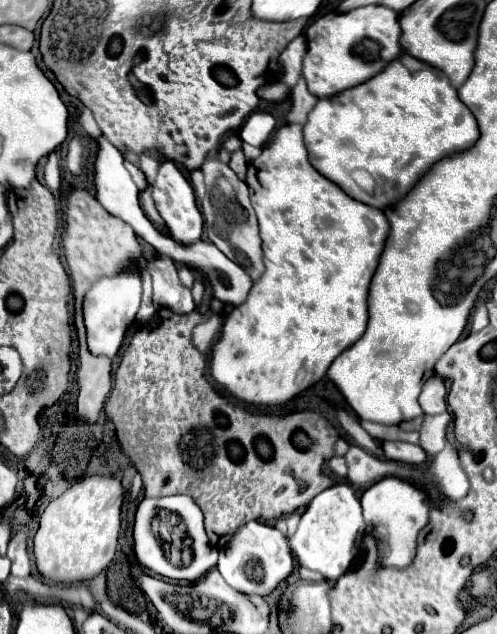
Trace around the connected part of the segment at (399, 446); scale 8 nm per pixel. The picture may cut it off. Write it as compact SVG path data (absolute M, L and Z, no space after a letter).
M384 442L382 450L386 454L388 460L396 460L402 464L412 464L412 466L422 466L428 462L428 454L416 446L416 444L408 444L408 442Z

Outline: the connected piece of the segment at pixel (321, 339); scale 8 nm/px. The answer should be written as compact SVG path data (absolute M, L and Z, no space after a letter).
M286 124L276 130L260 158L248 164L246 184L254 186L252 206L260 224L266 272L252 286L248 300L226 316L222 336L212 350L210 376L248 404L278 406L316 384L334 358L366 332L370 282L386 246L390 222L384 210L350 198L310 164L300 124Z

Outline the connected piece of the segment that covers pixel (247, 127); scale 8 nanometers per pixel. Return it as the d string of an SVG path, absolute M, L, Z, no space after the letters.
M256 110L250 114L250 118L244 122L242 130L240 130L240 138L244 142L248 142L250 146L256 146L256 148L262 148L270 134L274 132L276 128L276 120L272 114L268 112L262 112L262 110Z

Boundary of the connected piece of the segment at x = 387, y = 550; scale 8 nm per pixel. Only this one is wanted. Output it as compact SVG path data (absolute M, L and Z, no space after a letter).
M382 478L364 490L362 506L366 534L372 534L376 538L378 562L382 568L398 568L402 566L402 558L416 558L418 534L430 516L428 494L422 486L400 478Z

